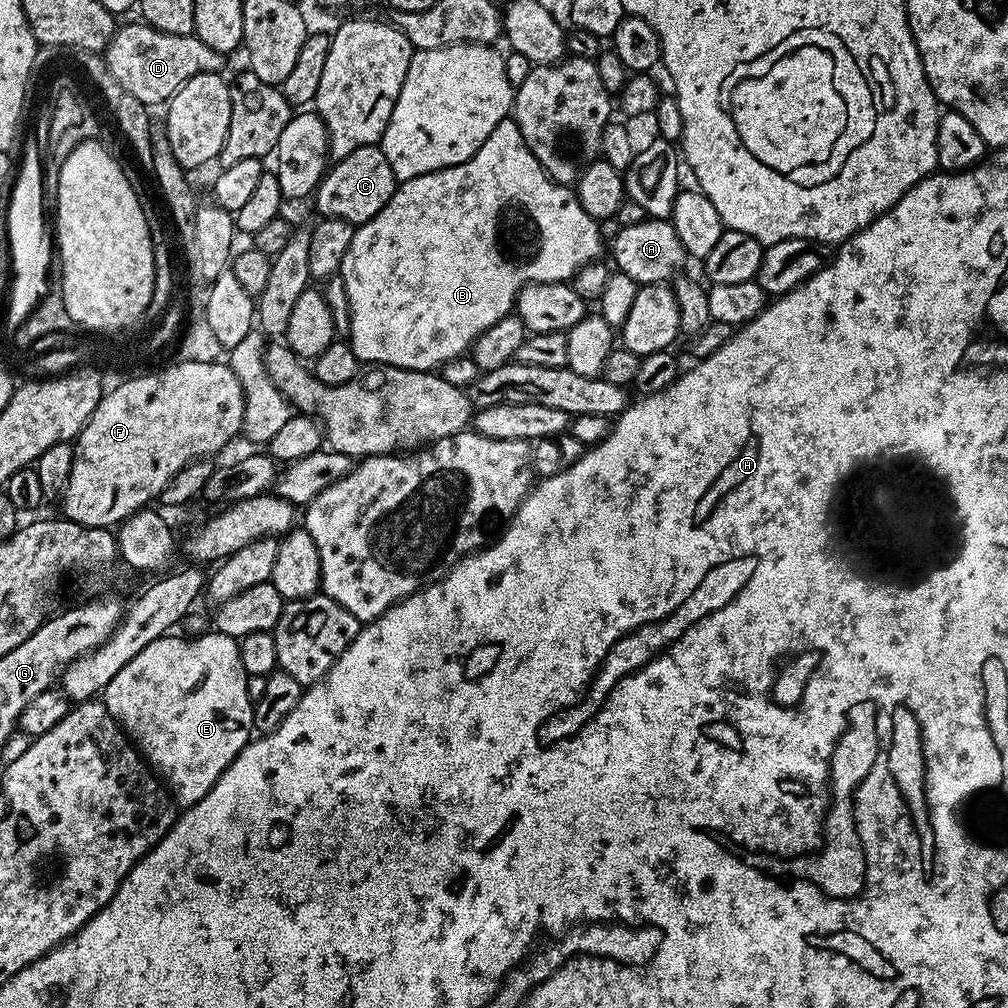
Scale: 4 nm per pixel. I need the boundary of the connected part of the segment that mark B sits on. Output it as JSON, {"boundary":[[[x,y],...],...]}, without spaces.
{"boundary":[[[515,119],[498,122],[498,126],[494,126],[494,134],[482,142],[480,149],[469,160],[403,181],[390,202],[386,202],[386,206],[382,206],[374,218],[353,231],[350,250],[346,250],[346,258],[342,258],[338,274],[346,282],[346,294],[350,297],[350,334],[347,339],[354,354],[360,361],[372,366],[409,368],[415,372],[430,372],[463,357],[485,330],[513,311],[516,295],[524,289],[525,284],[568,282],[585,264],[599,261],[602,256],[600,251],[606,248],[606,240],[600,237],[600,228],[597,220],[582,210],[579,195],[571,187],[556,183],[544,172],[538,158],[534,158],[526,146]]]}

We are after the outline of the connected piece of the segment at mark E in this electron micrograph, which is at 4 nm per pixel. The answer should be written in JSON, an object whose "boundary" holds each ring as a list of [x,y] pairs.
{"boundary":[[[209,630],[205,636],[196,636],[193,640],[187,640],[184,636],[176,635],[165,634],[158,637],[154,642],[150,642],[150,646],[146,646],[132,661],[126,662],[126,666],[122,667],[122,670],[119,670],[118,674],[104,688],[102,703],[108,707],[108,712],[116,719],[117,724],[124,729],[124,735],[136,745],[140,755],[162,777],[173,801],[177,805],[187,806],[206,798],[206,794],[212,789],[214,782],[218,782],[218,778],[230,766],[230,762],[234,762],[234,758],[238,758],[238,754],[247,746],[249,740],[253,739],[252,709],[254,705],[250,702],[250,694],[248,693],[249,675],[242,666],[242,654],[237,637],[227,636],[215,630]]]}

